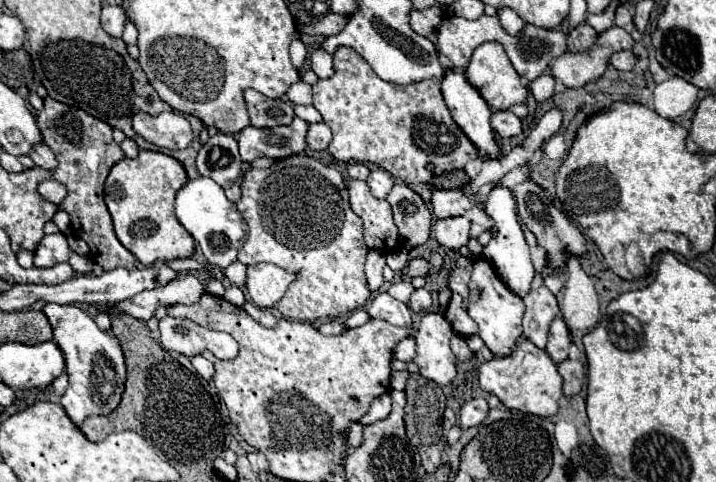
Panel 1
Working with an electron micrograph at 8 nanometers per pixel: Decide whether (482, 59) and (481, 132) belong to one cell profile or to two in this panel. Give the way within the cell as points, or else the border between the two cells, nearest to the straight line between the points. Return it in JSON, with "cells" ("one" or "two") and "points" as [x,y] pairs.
{"cells":"two","points":[[464,72],[469,82],[479,90],[492,113]]}

